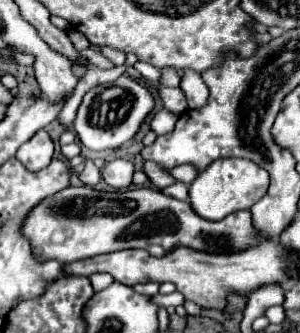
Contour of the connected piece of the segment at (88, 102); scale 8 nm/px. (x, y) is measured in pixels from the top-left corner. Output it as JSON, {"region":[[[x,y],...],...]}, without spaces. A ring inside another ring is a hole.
{"region":[[[122,74],[114,84],[96,86],[90,92],[86,92],[74,120],[74,130],[78,132],[80,142],[90,150],[120,148],[124,142],[134,138],[146,114],[152,110],[152,106],[154,100],[148,88],[138,80],[130,78],[128,74]]]}

